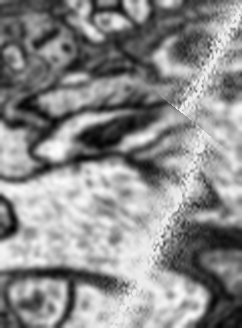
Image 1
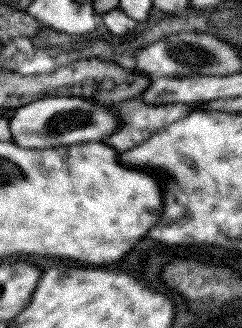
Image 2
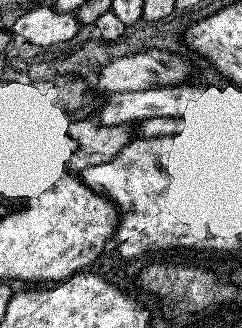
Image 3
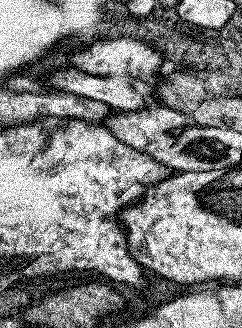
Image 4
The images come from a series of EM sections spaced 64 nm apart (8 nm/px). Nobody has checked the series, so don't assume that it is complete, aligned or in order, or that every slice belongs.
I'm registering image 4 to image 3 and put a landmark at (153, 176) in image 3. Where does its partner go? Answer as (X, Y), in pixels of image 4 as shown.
(78, 153)

